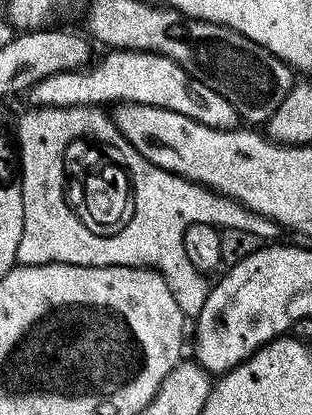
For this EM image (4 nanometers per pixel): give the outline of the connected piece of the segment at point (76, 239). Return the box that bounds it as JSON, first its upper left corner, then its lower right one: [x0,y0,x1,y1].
[17,106,279,317]

